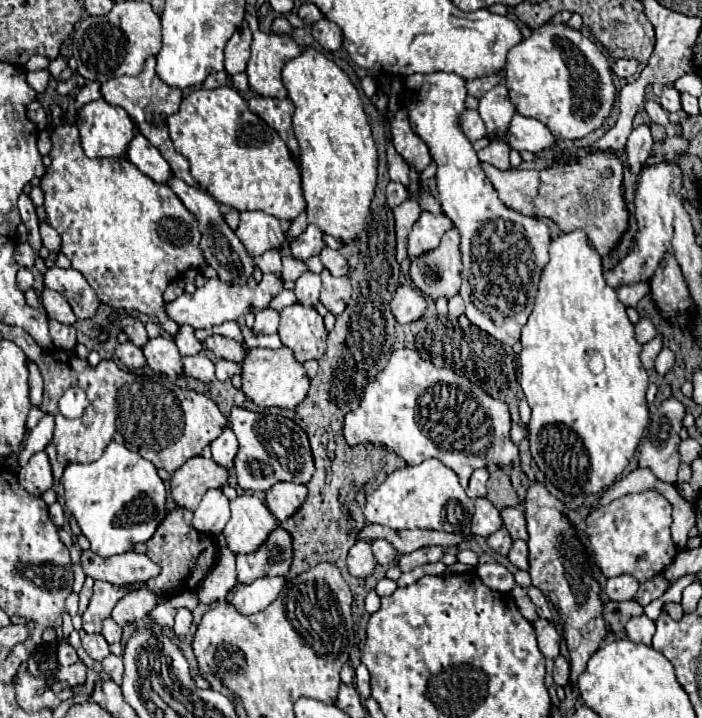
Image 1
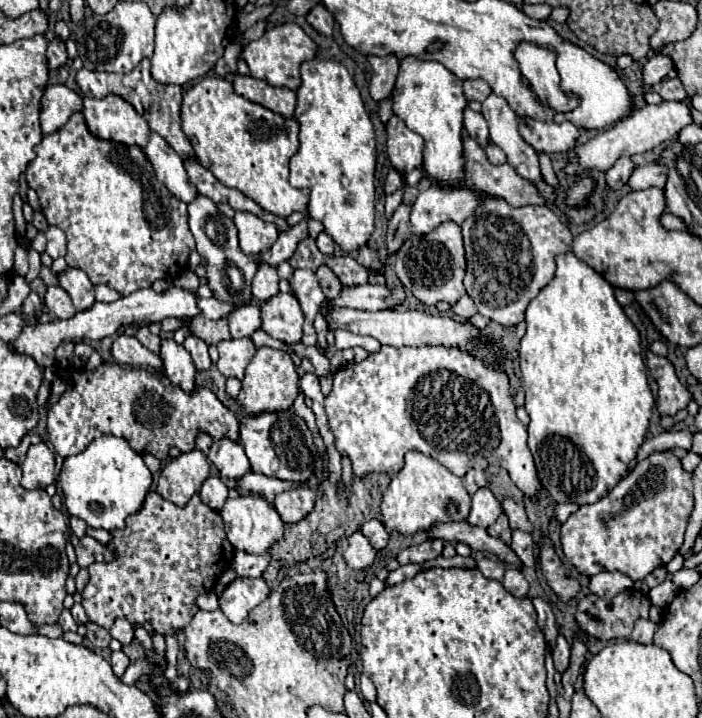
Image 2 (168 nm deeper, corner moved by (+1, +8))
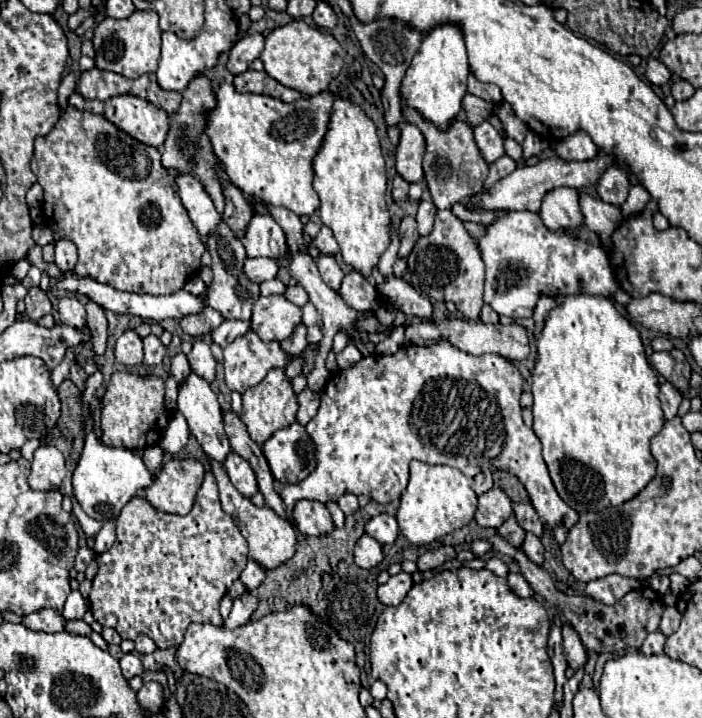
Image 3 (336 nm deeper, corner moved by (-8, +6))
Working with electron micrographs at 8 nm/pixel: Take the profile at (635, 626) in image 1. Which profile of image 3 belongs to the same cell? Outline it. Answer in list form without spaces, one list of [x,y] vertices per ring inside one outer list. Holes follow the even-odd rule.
[[[660,630],[650,632],[650,634],[646,636],[646,640],[644,640],[644,644],[642,644],[640,650],[642,650],[644,654],[662,654],[664,640],[666,640],[666,636],[664,636]]]

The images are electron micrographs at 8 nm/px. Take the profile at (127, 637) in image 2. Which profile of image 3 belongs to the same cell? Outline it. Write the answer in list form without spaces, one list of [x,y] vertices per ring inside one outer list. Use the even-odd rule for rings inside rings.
[[[138,636],[138,638],[134,640],[134,644],[136,644],[136,652],[138,652],[138,654],[150,654],[150,652],[156,650],[156,644],[154,644],[148,636]]]

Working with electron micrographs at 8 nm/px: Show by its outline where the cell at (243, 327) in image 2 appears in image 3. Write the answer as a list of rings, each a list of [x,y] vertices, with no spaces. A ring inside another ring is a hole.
[[[226,320],[226,322],[222,322],[222,324],[212,332],[212,340],[224,348],[224,346],[230,344],[234,338],[244,336],[246,332],[250,332],[250,322],[248,322],[248,320]]]

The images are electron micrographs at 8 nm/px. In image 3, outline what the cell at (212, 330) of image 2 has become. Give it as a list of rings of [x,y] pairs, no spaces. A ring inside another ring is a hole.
[[[206,308],[200,314],[184,316],[182,322],[180,322],[180,326],[190,336],[206,336],[214,328],[218,328],[218,324],[222,324],[222,322],[224,322],[224,316],[220,312],[214,312],[212,308]]]

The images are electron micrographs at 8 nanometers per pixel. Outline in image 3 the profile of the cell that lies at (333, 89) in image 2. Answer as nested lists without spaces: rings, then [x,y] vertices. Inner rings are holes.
[[[336,90],[338,98],[334,100],[332,114],[328,120],[328,130],[324,134],[322,146],[312,160],[314,168],[314,190],[320,196],[320,218],[322,224],[334,232],[336,242],[340,244],[340,254],[346,264],[354,266],[360,274],[368,276],[372,268],[378,264],[378,258],[388,248],[388,224],[390,212],[386,206],[386,170],[384,170],[384,156],[380,150],[380,140],[376,134],[374,122],[366,116],[366,112],[352,102],[350,96],[344,96]]]

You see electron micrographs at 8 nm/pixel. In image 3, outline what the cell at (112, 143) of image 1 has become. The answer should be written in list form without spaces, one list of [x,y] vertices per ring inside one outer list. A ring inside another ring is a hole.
[[[112,96],[104,102],[104,118],[146,146],[158,148],[166,140],[166,114],[138,96]]]

